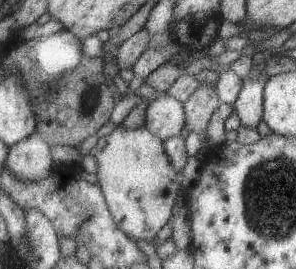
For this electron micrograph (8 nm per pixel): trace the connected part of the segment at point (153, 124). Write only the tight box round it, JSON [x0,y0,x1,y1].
[145,94,186,139]

